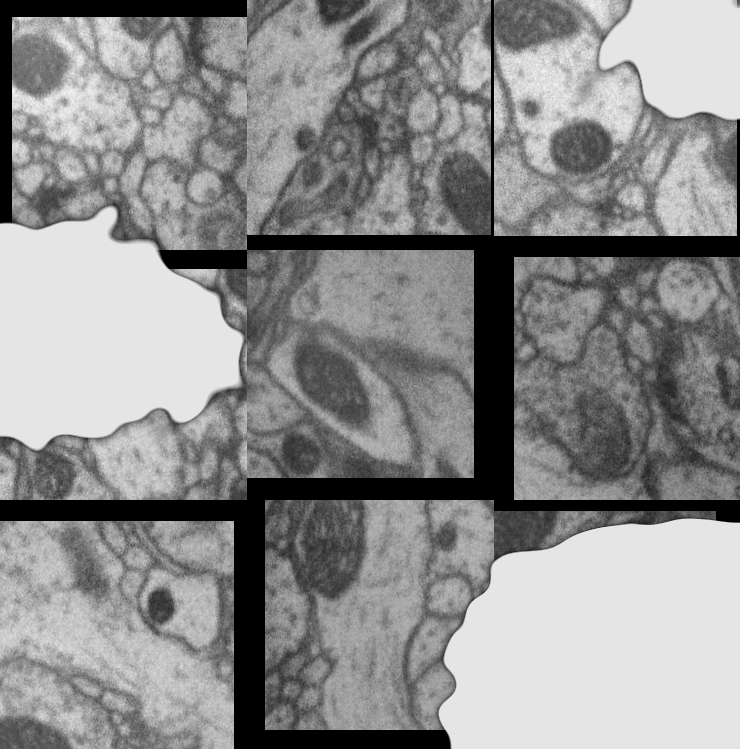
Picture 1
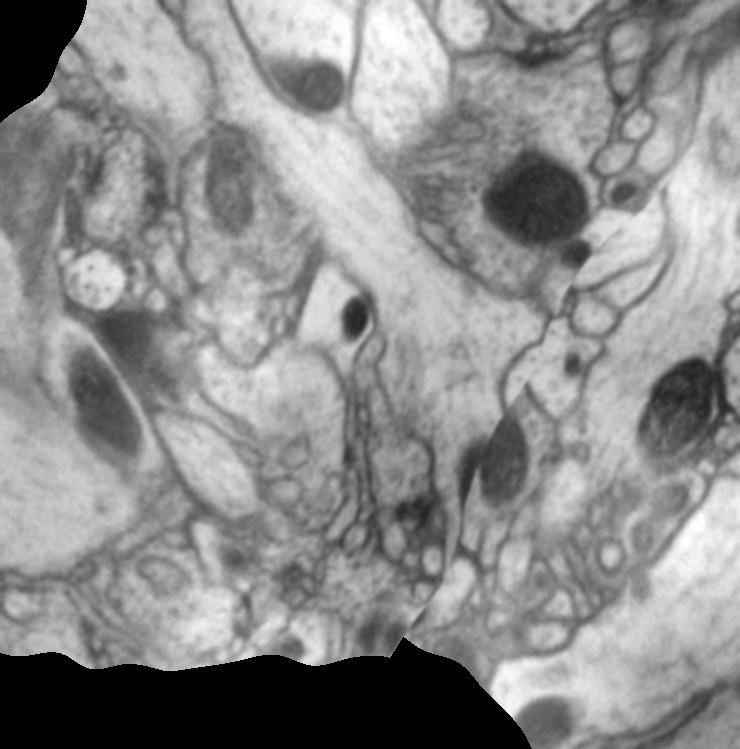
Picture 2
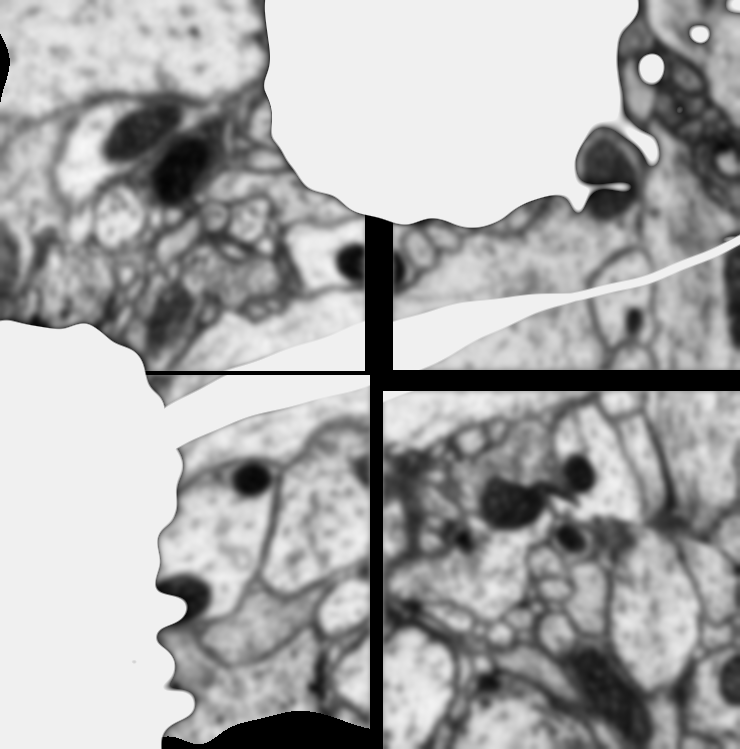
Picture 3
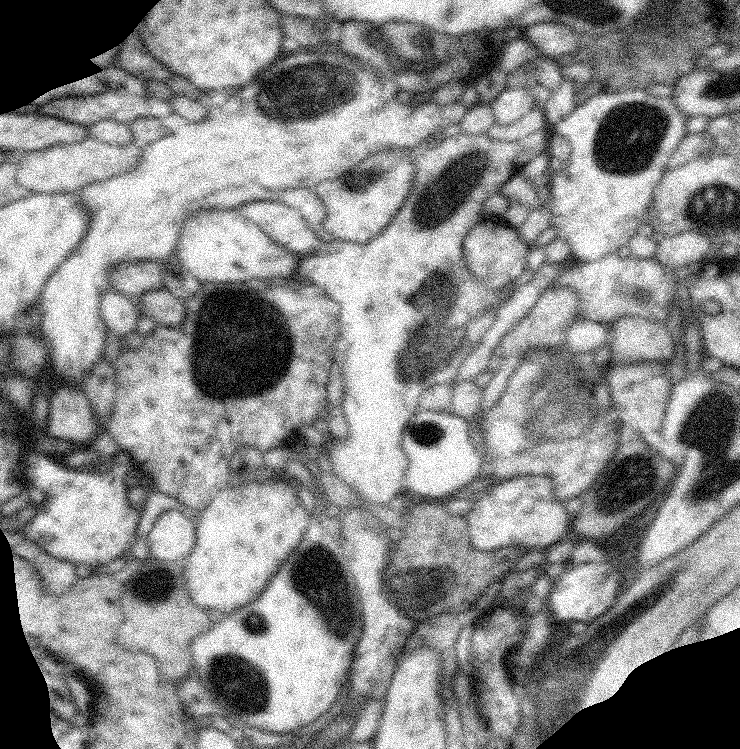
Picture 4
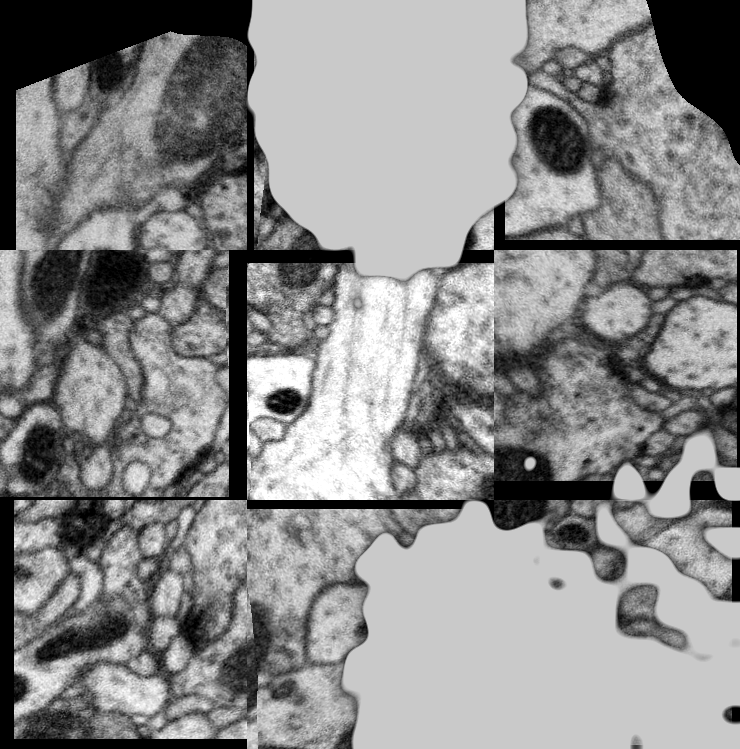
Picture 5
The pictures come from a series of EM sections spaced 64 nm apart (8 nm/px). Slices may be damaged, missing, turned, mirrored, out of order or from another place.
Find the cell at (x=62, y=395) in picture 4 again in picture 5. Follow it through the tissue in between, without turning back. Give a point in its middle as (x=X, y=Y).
(x=687, y=423)

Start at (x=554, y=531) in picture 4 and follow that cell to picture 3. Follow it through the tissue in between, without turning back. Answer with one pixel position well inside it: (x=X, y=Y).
(x=248, y=216)

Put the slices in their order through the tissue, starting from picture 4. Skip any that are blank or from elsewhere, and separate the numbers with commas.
4, 1, 2, 5, 3

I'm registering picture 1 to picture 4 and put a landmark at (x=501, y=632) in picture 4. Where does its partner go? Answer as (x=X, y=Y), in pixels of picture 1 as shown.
(x=695, y=388)

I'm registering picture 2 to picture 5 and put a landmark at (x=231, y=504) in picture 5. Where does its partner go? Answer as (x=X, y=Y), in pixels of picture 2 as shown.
(x=389, y=449)

